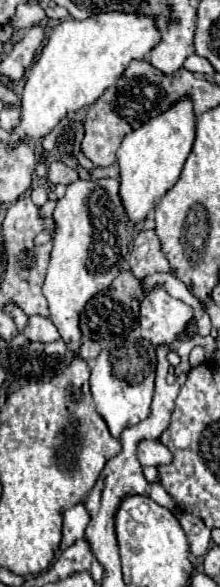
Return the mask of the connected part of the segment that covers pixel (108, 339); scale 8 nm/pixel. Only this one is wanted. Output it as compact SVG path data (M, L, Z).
M122 271L114 281L112 285L94 295L82 315L80 315L80 329L82 329L82 335L86 339L92 339L92 341L98 341L102 345L124 345L128 335L138 329L138 317L140 317L140 301L144 299L144 291L142 291L142 285L140 281L130 273L130 271Z

